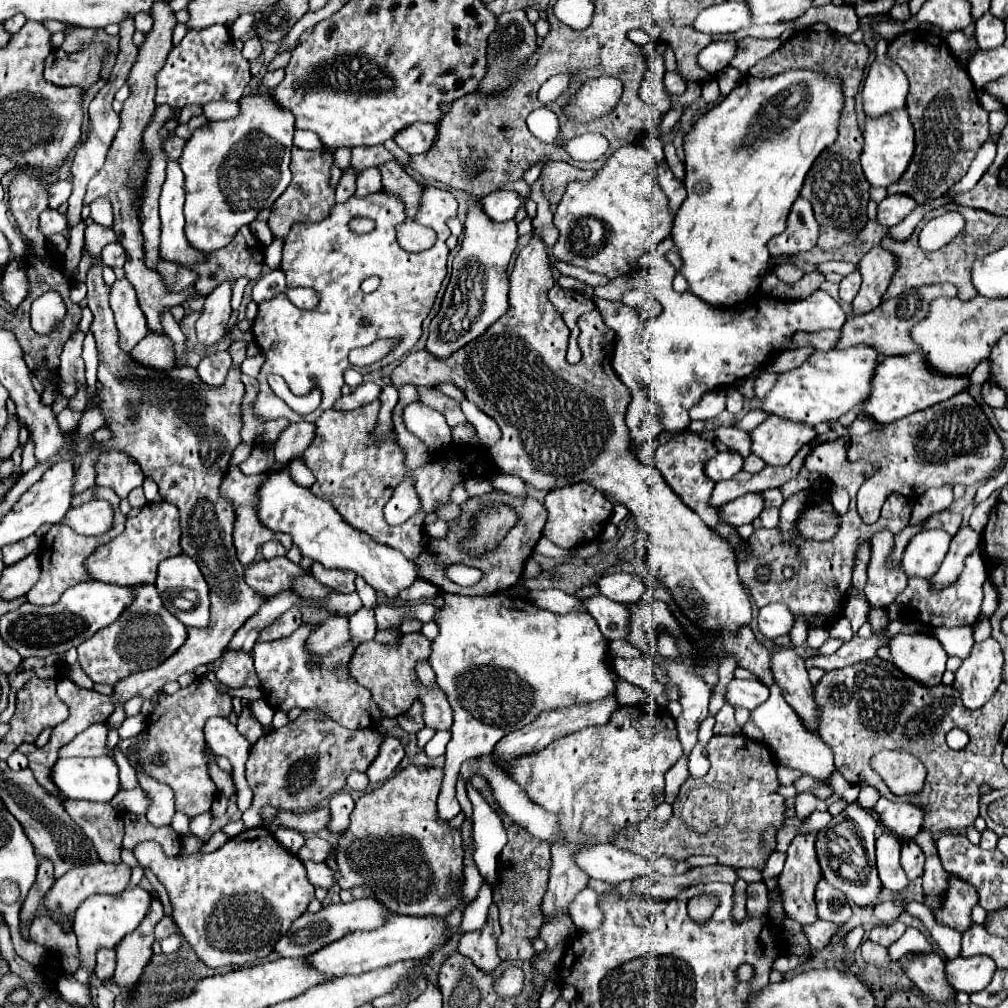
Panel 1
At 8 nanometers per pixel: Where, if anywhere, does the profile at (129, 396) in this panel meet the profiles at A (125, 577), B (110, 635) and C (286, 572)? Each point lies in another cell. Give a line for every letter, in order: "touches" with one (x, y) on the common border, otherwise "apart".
A: touches (178, 522)
B: touches (156, 664)
C: touches (251, 587)

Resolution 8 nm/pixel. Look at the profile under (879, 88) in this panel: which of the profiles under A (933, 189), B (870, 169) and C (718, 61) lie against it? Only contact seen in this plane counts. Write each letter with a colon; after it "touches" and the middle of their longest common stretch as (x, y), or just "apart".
A: touches (902, 71)
B: touches (885, 114)
C: apart

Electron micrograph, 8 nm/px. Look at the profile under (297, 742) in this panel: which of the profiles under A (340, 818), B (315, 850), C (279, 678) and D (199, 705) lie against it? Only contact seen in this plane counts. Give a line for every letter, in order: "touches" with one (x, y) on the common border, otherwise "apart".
A: touches (336, 792)
B: apart
C: touches (328, 717)
D: apart

